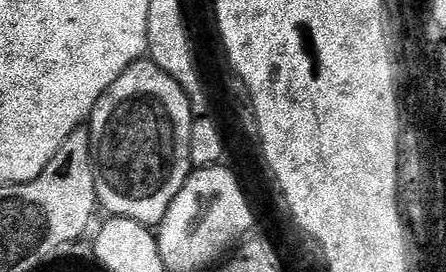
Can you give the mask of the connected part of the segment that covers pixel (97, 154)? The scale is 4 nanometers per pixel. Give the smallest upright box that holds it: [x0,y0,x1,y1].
[86,59,194,226]

